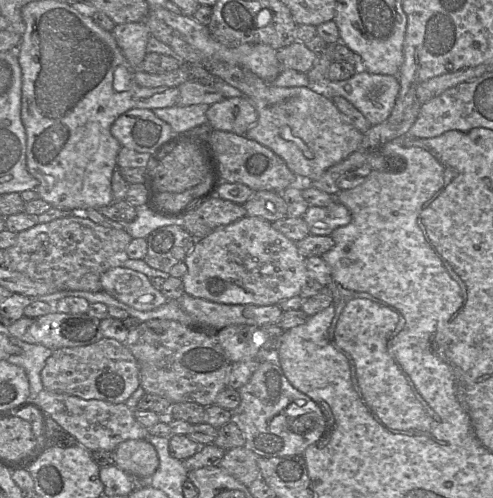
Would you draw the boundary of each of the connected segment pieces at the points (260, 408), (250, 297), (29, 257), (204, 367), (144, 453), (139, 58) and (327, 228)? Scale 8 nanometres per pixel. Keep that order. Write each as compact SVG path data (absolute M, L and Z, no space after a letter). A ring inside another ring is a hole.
M274 357L261 361L251 379L238 391L241 402L233 412L232 421L243 433L245 446L259 457L303 455L305 450L318 441L325 432L326 419L320 406L288 381ZM303 414L313 416L314 427L303 434L291 432L287 426L287 417Z
M246 215L197 239L193 249L185 257L187 272L181 279L184 292L193 297L220 304L267 306L299 295L309 279L306 259L299 252L296 243L274 229L272 223L260 217Z
M67 216L47 223L38 223L35 226L17 234L16 243L6 250L5 268L21 272L32 280L45 283L57 291L90 291L102 290L101 275L114 267L124 266L129 258L126 248L132 237L124 229L103 227L83 216Z
M155 318L129 330L125 345L139 364L140 386L146 393L159 395L171 403L194 402L208 407L215 404L219 393L228 387L233 363L218 342L216 333L205 333L174 320Z
M147 439L126 440L112 451L114 464L136 480L148 481L159 467L159 456Z
M145 22L116 24L112 33L130 65L140 69L147 54L147 41L151 36Z
M333 201L325 207L310 205L303 219L311 235L330 235L335 229L349 224L352 215L343 204Z

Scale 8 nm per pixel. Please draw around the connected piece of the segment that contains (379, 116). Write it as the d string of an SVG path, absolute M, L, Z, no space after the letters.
M359 69L352 77L342 81L325 80L323 83L309 83L308 88L331 100L341 96L352 103L369 121L372 126L381 124L388 119L400 91L398 76L372 74Z

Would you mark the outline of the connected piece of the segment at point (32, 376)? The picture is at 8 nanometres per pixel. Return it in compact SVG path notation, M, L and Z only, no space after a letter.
M10 337L10 339L12 344L16 344L23 349L23 353L21 355L11 355L7 361L25 370L29 381L28 399L34 401L44 389L41 371L53 351L39 343L30 344L14 337Z

